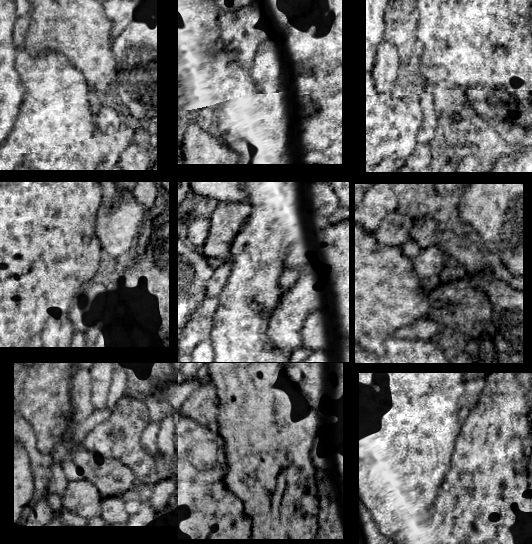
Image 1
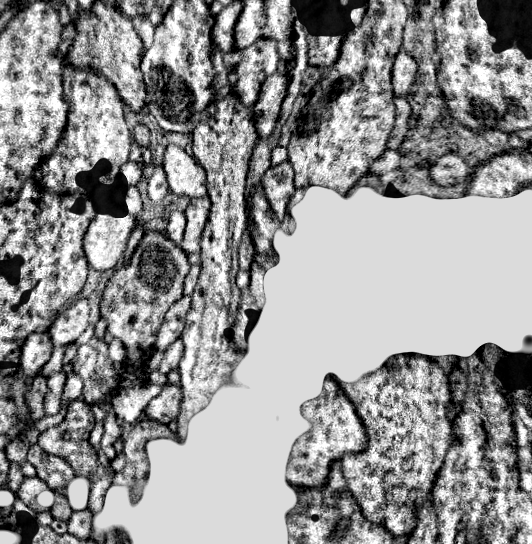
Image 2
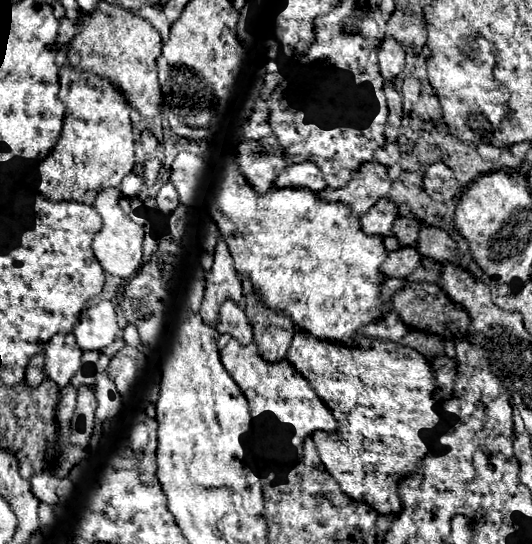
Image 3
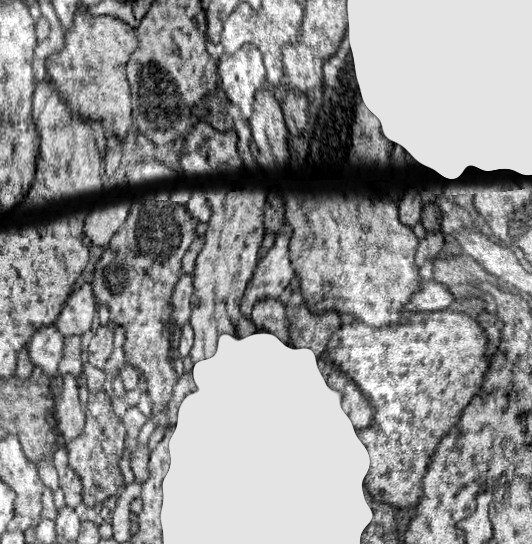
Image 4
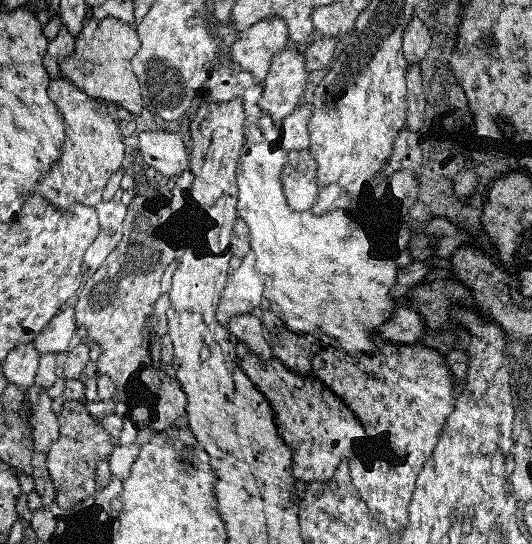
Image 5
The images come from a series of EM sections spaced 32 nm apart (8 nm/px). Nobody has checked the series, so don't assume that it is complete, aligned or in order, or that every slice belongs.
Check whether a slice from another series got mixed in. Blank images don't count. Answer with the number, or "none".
none

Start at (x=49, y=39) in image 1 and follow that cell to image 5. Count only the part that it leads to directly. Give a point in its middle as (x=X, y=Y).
(x=101, y=66)

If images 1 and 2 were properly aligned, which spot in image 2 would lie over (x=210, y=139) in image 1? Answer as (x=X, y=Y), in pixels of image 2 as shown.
(x=186, y=158)

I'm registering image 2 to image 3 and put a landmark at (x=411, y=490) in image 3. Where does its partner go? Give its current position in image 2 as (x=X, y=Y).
(x=423, y=507)

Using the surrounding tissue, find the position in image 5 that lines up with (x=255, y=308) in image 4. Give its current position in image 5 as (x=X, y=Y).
(x=232, y=321)

